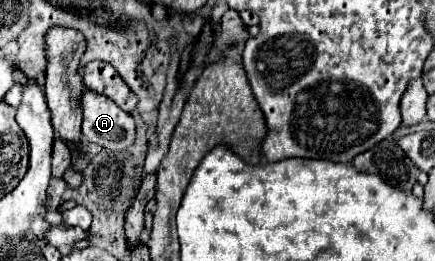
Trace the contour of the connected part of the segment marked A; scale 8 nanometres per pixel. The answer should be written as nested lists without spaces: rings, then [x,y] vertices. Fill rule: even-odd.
[[[83,90],[83,140],[107,150],[127,150],[135,142],[135,120],[103,94]]]

